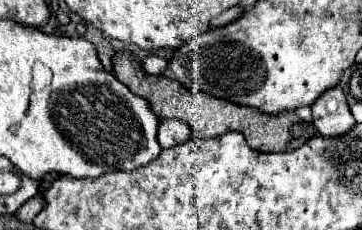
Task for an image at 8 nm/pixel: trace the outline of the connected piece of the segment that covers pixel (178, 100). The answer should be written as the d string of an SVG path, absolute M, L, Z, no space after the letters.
M118 52L114 56L114 76L124 82L136 96L142 96L144 100L148 100L152 112L164 120L164 118L176 118L186 122L192 128L192 136L196 140L206 140L210 136L220 136L224 132L236 130L240 134L244 134L248 146L252 146L252 150L264 150L264 152L288 152L288 150L296 150L302 144L306 144L314 134L314 126L310 122L302 122L294 112L284 112L282 116L268 116L256 108L248 108L248 106L238 106L232 104L228 100L220 100L220 98L212 98L208 94L192 94L188 92L180 82L170 80L166 76L148 76L142 66L140 60L130 56L130 52Z

